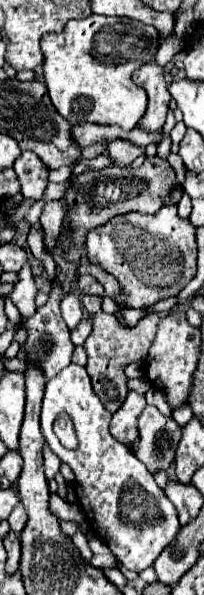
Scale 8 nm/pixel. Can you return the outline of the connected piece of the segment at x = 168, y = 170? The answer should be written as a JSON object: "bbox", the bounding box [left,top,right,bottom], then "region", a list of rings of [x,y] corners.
{"bbox":[63,156,183,262],"region":[[[157,156],[145,158],[143,166],[137,170],[111,166],[111,168],[103,170],[103,176],[101,176],[101,172],[85,172],[85,174],[77,176],[71,182],[71,188],[67,190],[67,196],[63,198],[65,202],[69,202],[69,210],[67,210],[69,226],[77,230],[75,232],[75,250],[65,254],[65,258],[69,262],[85,258],[85,234],[93,226],[101,226],[101,224],[109,222],[113,216],[133,212],[133,210],[153,214],[161,206],[177,204],[181,194],[183,194],[183,186],[175,178],[175,170],[169,166],[167,160],[161,160]]]}

